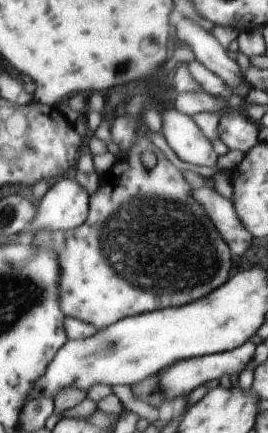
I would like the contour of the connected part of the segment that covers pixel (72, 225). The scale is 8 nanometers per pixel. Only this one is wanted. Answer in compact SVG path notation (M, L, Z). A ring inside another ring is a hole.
M59 179L41 200L39 205L40 217L35 217L35 219L36 223L38 223L42 229L71 232L82 227L82 225L90 219L92 211L91 192L84 188L77 179Z

